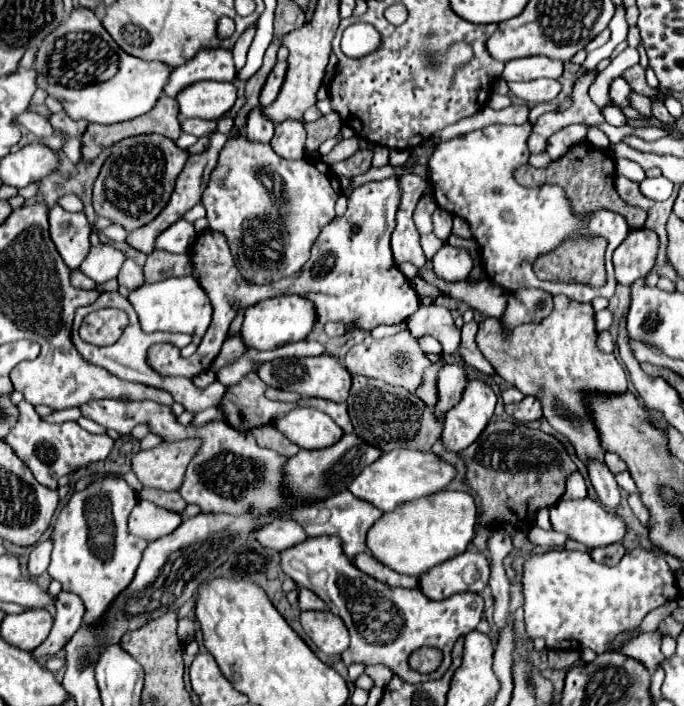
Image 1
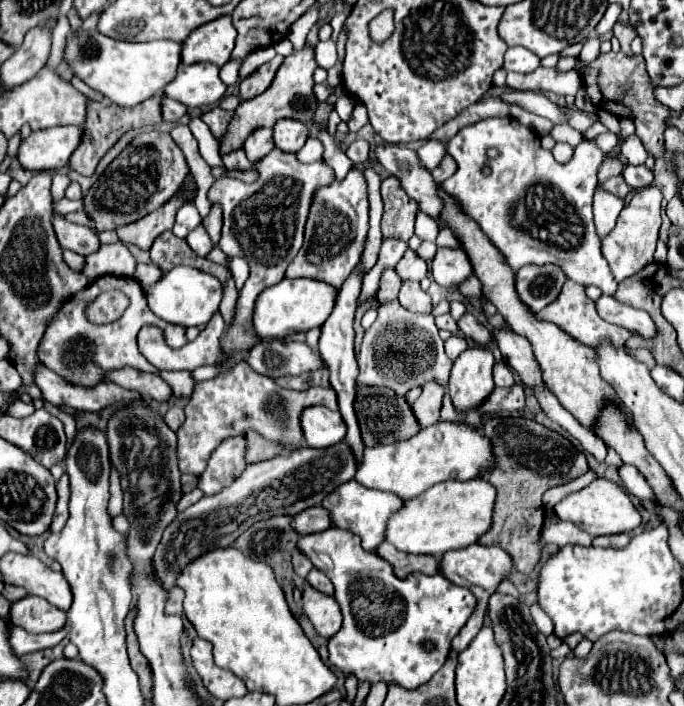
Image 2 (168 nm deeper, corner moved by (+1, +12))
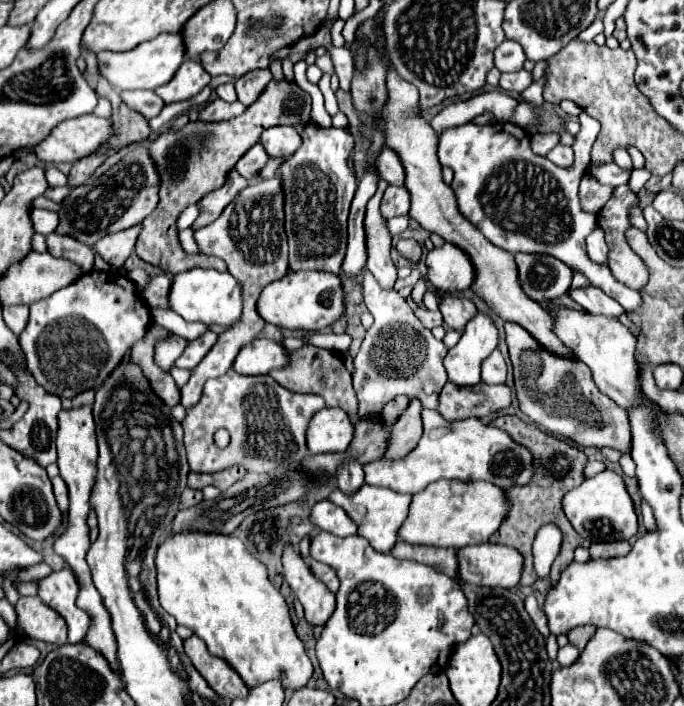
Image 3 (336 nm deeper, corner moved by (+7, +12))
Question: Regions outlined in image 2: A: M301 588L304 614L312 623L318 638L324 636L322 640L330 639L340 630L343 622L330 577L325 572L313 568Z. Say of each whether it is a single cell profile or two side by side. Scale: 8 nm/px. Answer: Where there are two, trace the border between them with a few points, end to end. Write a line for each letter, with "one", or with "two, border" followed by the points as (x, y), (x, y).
A: two, border (305, 581), (320, 591), (333, 595)

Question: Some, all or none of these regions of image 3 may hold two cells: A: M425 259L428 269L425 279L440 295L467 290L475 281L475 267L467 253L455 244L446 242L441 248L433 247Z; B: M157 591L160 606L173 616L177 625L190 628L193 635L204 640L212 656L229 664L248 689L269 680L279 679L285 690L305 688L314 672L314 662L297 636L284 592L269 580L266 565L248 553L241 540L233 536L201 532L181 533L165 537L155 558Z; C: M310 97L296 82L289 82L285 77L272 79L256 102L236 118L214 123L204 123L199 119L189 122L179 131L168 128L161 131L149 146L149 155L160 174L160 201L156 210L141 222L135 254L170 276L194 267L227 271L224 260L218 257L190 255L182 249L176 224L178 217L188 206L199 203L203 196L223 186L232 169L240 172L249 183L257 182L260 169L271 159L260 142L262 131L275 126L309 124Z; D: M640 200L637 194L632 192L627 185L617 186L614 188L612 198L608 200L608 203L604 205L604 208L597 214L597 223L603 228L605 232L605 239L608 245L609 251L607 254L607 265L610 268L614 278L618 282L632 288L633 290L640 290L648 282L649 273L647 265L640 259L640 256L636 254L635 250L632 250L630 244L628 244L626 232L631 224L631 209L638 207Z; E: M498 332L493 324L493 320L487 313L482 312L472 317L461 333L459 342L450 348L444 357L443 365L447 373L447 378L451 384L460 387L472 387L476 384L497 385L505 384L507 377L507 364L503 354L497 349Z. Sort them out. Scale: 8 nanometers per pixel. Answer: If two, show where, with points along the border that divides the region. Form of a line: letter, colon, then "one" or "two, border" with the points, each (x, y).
A: one
B: one
C: two, border (259, 141), (252, 145), (237, 160), (235, 168)
D: one
E: two, border (496, 349), (480, 364), (482, 380)

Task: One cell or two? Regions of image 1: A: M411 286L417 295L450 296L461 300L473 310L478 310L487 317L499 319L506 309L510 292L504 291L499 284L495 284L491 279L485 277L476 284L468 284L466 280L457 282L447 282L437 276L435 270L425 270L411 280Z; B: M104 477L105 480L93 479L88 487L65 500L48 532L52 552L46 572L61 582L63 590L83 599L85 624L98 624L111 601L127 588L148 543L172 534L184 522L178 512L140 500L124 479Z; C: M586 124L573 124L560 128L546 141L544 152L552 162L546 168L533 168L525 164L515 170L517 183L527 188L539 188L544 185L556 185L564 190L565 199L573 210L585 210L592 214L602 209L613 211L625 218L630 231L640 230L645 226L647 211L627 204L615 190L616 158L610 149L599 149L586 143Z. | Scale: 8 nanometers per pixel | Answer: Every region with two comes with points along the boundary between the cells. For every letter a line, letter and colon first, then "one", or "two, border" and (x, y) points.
A: two, border (417, 275), (434, 285), (442, 294)
B: two, border (140, 500), (132, 508), (127, 519), (127, 526), (130, 533), (139, 535), (147, 543)
C: two, border (584, 142), (578, 140), (571, 144), (561, 156), (552, 161)

